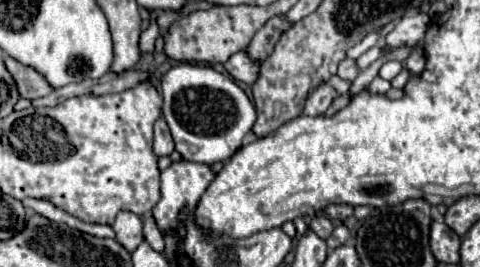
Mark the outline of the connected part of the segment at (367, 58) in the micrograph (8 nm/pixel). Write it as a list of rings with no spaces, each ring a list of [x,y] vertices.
[[[372,47],[367,52],[362,54],[358,59],[356,59],[356,63],[360,71],[364,70],[368,66],[370,66],[377,58],[380,58],[385,52],[383,47]]]

